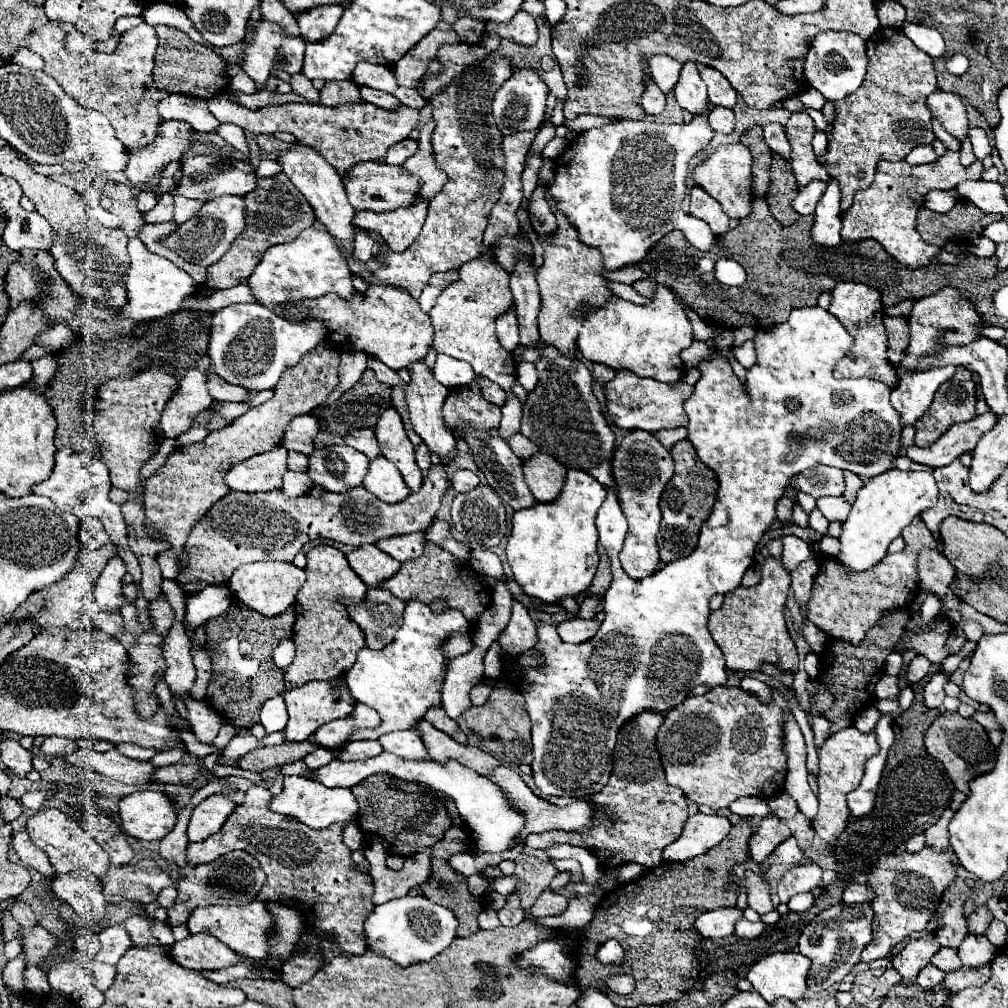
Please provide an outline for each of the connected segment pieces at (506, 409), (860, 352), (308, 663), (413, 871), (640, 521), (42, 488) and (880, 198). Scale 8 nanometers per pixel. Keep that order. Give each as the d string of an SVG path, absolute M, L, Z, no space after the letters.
M474 259L460 267L460 279L444 289L444 293L436 299L432 307L430 319L434 327L434 349L438 353L468 361L476 375L482 375L494 383L498 383L506 395L508 403L502 407L502 423L498 427L498 435L508 441L514 433L520 431L520 417L522 417L522 403L512 393L512 385L516 381L516 363L508 351L496 339L496 319L514 309L514 297L509 286L510 274L502 267L488 259Z
M840 283L838 287L832 289L832 303L828 309L834 317L840 319L844 329L854 337L854 347L848 349L844 359L840 359L834 365L834 375L838 379L856 379L856 377L870 377L878 379L886 385L894 385L896 381L896 369L888 365L890 361L886 359L886 341L888 335L882 325L884 309L880 301L880 293L868 285L862 283Z
M318 545L318 547L312 547L308 553L306 553L306 583L300 587L298 591L298 597L296 597L296 623L294 623L294 643L296 643L296 657L292 661L292 665L284 671L284 685L286 685L286 691L294 689L294 687L300 687L308 681L332 681L332 679L338 679L342 677L356 661L356 653L366 647L366 641L364 641L364 633L362 629L358 629L350 619L348 619L348 611L342 603L338 603L336 599L338 597L346 597L350 601L364 601L366 597L366 591L368 587L364 585L364 581L360 581L360 577L352 571L352 567L348 565L346 557L342 551L338 551L336 547L330 547L330 545Z
M372 843L364 847L364 855L370 863L370 875L374 879L374 905L386 903L394 897L404 897L410 889L420 887L430 877L430 853L426 849L424 855L407 857L400 871L392 871L386 867L386 853L380 843Z
M634 431L626 435L622 445L614 453L614 477L618 483L618 499L620 507L628 519L628 535L624 541L624 549L620 551L620 563L628 577L644 579L654 573L658 557L656 533L660 529L660 495L668 479L674 475L674 463L668 449L664 449L650 433Z
M64 447L60 451L56 451L56 467L52 471L52 477L34 485L34 493L36 495L44 495L50 497L62 511L68 511L72 515L76 515L78 519L86 519L86 517L98 517L106 529L106 533L110 535L110 541L114 545L118 545L118 555L126 563L127 572L133 577L133 582L138 587L138 594L135 605L139 612L139 619L145 632L150 630L150 621L148 620L147 601L142 593L140 581L142 577L141 567L137 557L132 553L128 543L126 543L126 523L124 517L120 513L120 505L112 503L108 499L112 485L110 485L110 477L108 477L108 469L106 465L96 459L92 453L88 451L74 451L70 447Z
M946 151L938 161L930 165L908 165L906 161L888 163L880 161L876 179L866 191L858 191L854 195L854 205L842 217L842 239L844 241L860 241L860 239L876 239L884 249L902 265L910 269L926 267L934 261L940 253L940 247L928 245L922 241L920 233L916 231L916 211L924 203L924 195L934 189L954 189L960 181L972 179L978 181L982 175L982 161L976 161L972 167L960 165L958 151Z

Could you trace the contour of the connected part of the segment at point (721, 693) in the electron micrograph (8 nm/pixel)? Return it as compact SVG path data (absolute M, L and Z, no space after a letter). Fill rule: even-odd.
M714 687L700 697L688 697L682 705L666 713L664 723L656 733L656 749L666 773L666 781L672 787L684 791L684 795L710 809L724 809L740 797L772 797L782 791L786 779L786 755L782 753L782 715L790 711L782 693L774 689L774 703L762 705L752 693L740 687Z

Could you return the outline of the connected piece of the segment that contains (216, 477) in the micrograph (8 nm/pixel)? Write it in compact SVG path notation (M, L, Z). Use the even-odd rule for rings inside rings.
M320 343L316 349L300 357L294 367L282 373L280 381L274 387L272 399L248 409L242 417L232 421L232 425L210 433L204 441L176 449L168 457L166 465L162 465L152 477L146 479L144 531L152 535L152 531L158 529L162 537L172 543L172 549L180 560L190 529L216 501L220 501L230 491L224 481L228 469L252 455L268 453L270 449L278 447L282 443L290 419L314 411L332 393L338 383L338 357L340 353L336 349L332 349L328 343Z

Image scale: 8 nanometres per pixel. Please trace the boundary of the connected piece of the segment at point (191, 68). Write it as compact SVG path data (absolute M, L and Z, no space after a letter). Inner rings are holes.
M160 25L156 27L156 33L158 33L158 51L154 57L154 83L160 89L180 91L180 93L188 93L192 97L208 101L218 97L226 89L226 85L230 85L228 65L218 53L210 51L208 47L200 43L190 41L186 33L174 27Z

